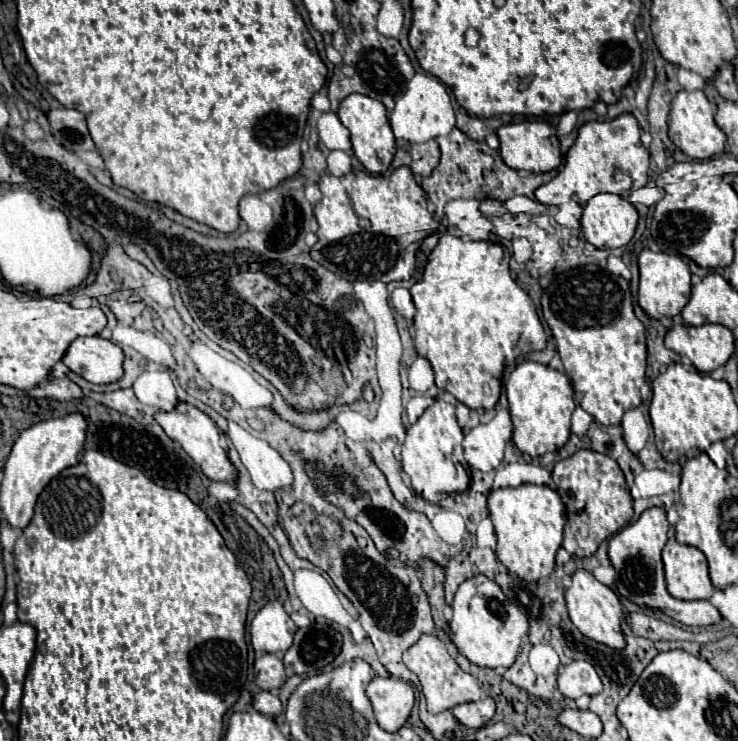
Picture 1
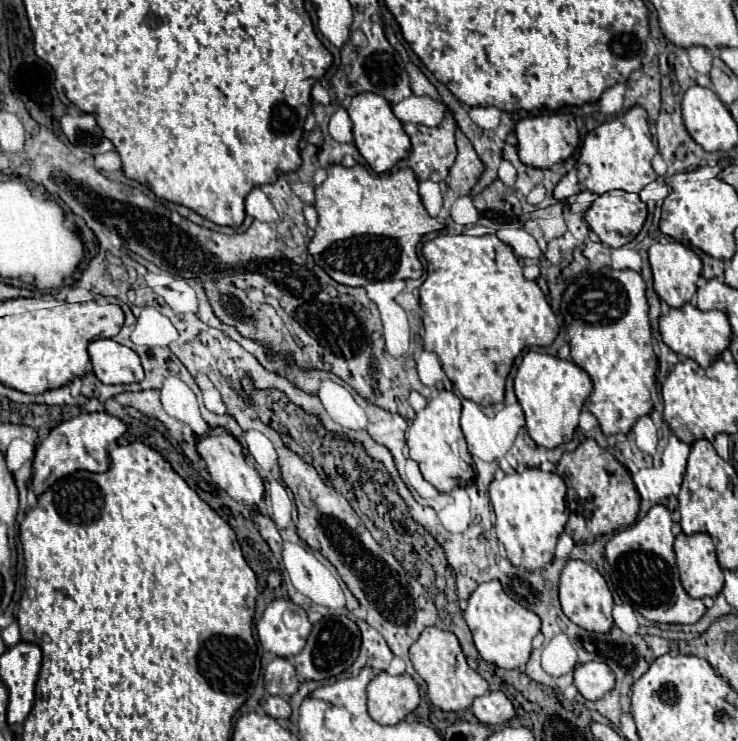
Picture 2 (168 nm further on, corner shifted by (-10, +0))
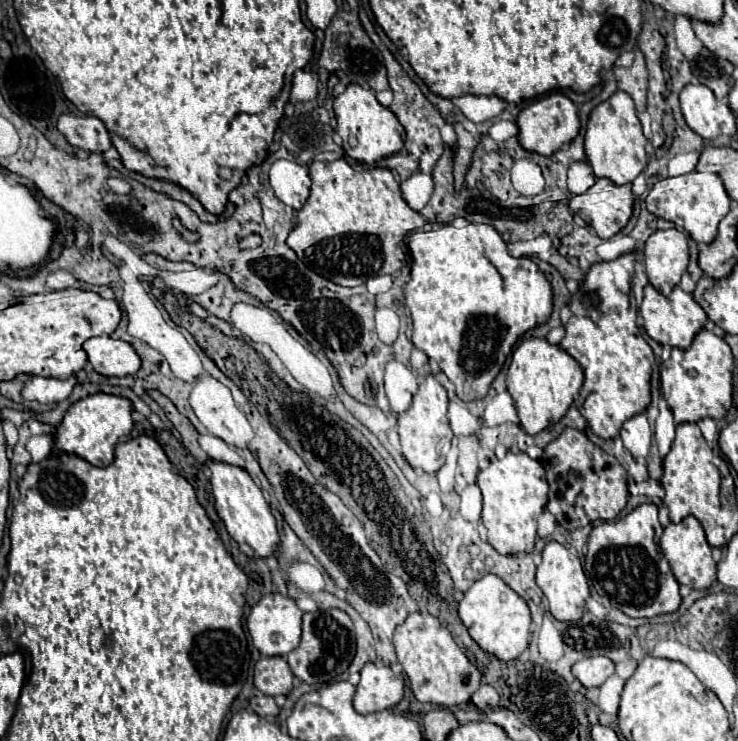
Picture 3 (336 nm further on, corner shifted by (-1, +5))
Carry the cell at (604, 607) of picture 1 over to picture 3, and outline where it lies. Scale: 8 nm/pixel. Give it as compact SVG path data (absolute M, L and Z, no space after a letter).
M548 542L542 552L542 564L536 572L536 582L542 588L544 596L548 598L548 608L552 616L560 622L578 622L586 612L586 600L590 596L588 578L582 570L580 558L574 556L566 546L558 542Z

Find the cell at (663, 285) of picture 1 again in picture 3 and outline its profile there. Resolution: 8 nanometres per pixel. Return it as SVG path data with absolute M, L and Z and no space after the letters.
M656 230L644 246L644 264L650 284L664 296L680 284L690 262L686 236L676 230Z

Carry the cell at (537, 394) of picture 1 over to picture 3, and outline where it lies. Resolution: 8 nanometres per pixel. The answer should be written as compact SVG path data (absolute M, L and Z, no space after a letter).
M546 338L522 340L512 354L512 362L506 376L506 386L516 402L520 424L532 436L556 424L566 414L566 410L578 396L582 382L584 372L580 364L560 346L548 344Z

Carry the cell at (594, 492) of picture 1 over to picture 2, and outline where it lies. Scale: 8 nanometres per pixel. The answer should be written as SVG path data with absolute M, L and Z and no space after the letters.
M585 439L575 451L563 453L557 463L557 475L567 485L569 519L565 531L575 543L593 543L599 535L629 527L637 519L639 493L635 491L631 473L607 449L599 447L595 439Z

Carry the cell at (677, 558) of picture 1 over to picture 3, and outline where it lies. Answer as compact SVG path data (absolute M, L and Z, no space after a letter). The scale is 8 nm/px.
M694 516L684 518L680 524L666 526L664 536L660 538L660 548L672 568L674 578L680 584L686 584L694 590L708 590L716 582L716 562L712 560L712 548L706 542L702 524Z

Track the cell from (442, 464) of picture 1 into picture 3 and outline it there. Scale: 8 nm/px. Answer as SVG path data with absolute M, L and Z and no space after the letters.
M432 374L422 378L418 392L414 394L414 402L410 410L398 416L398 434L400 434L402 454L412 468L418 468L426 474L434 474L444 466L446 454L450 450L450 442L454 436L446 418L446 408L448 408L448 396L446 396L446 390L440 386L440 382Z

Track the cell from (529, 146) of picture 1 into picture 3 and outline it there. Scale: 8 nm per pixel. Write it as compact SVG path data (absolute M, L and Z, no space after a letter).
M554 92L546 98L542 98L542 100L536 100L530 106L526 106L518 114L516 124L518 124L520 146L528 152L536 152L536 154L542 154L542 156L550 156L550 154L558 152L560 146L574 140L578 136L578 130L580 130L580 120L578 120L574 102L560 92Z

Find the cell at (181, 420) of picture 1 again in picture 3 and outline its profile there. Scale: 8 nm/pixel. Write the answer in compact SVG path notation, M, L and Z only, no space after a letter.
M212 458L206 462L206 466L212 472L210 484L212 484L214 500L216 500L216 510L220 518L224 520L228 534L240 544L240 550L248 556L262 556L262 558L272 554L278 546L278 530L276 530L276 520L270 514L270 506L264 500L258 484L240 466L216 462Z

